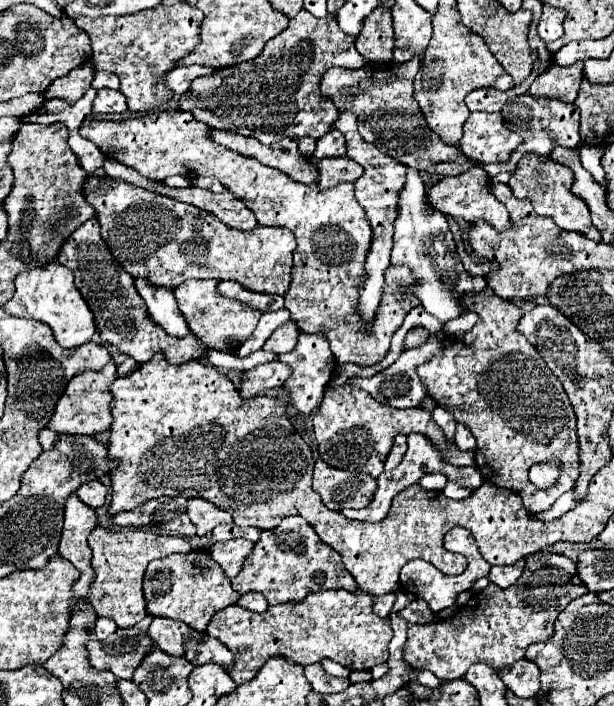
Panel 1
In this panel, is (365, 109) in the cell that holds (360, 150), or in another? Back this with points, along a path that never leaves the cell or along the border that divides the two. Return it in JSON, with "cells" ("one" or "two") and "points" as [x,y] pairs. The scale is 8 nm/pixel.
{"cells":"two","points":[[340,112],[354,113],[358,121],[358,130],[361,137],[375,145],[375,147],[378,147],[385,155],[400,161],[407,167]]}

